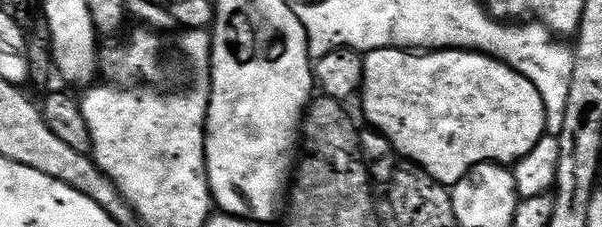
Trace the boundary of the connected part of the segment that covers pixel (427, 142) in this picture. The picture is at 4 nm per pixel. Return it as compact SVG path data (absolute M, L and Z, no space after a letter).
M370 50L364 55L364 59L359 99L361 98L361 110L365 113L366 120L369 121L366 123L383 136L387 136L387 140L391 140L391 144L397 149L397 153L402 159L426 170L436 182L441 182L445 186L453 187L459 180L463 180L463 176L467 176L467 172L471 172L471 168L484 162L516 164L523 156L527 156L527 152L531 152L531 148L535 148L535 144L539 144L541 138L546 137L545 105L543 96L539 96L539 88L535 88L535 84L531 84L531 80L527 80L527 76L515 72L499 60L479 54L475 50L435 50L432 52Z

